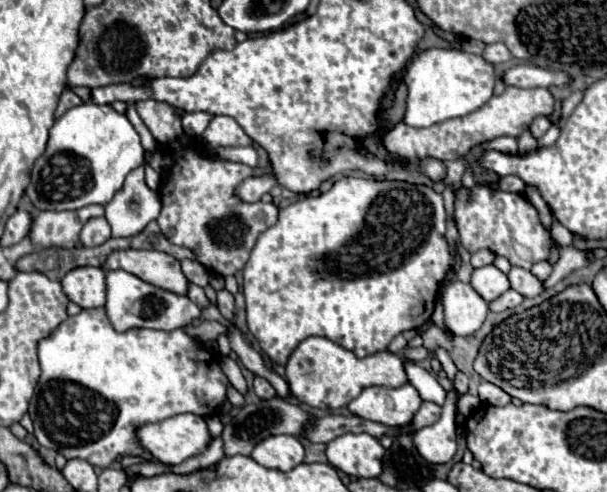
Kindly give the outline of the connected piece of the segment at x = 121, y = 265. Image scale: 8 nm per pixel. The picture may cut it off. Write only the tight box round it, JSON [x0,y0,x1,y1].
[103,249,189,295]

